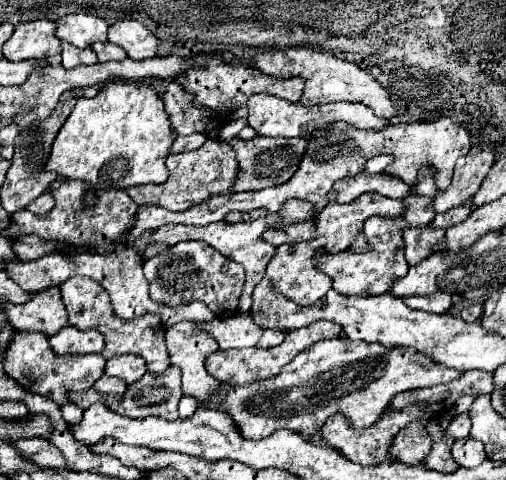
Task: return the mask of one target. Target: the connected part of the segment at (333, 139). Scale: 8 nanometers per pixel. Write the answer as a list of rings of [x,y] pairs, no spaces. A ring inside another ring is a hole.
[[[438,118],[434,122],[414,122],[414,124],[390,124],[388,128],[384,128],[382,132],[374,132],[374,130],[358,130],[350,124],[344,122],[334,122],[328,124],[320,130],[316,130],[312,136],[306,138],[308,140],[308,148],[306,154],[300,162],[298,172],[284,184],[280,186],[270,186],[258,192],[238,192],[236,194],[228,194],[228,196],[218,196],[212,198],[206,204],[194,206],[186,212],[170,212],[164,208],[156,208],[156,206],[142,206],[136,212],[136,220],[134,220],[134,228],[128,234],[128,238],[138,238],[144,232],[156,230],[164,224],[192,224],[192,226],[206,226],[212,222],[220,222],[226,218],[228,212],[250,212],[254,208],[266,208],[268,212],[278,212],[282,208],[282,202],[288,198],[300,198],[300,200],[308,200],[312,202],[318,212],[326,206],[328,198],[326,194],[330,192],[332,184],[346,178],[346,176],[356,176],[358,172],[362,172],[364,162],[372,156],[378,154],[392,154],[394,162],[386,168],[388,176],[398,176],[408,184],[414,184],[416,180],[416,172],[422,164],[432,164],[438,170],[436,176],[436,184],[438,190],[448,188],[450,180],[452,180],[452,170],[454,164],[460,156],[466,156],[472,150],[472,136],[470,132],[462,126],[456,124],[450,118]]]

